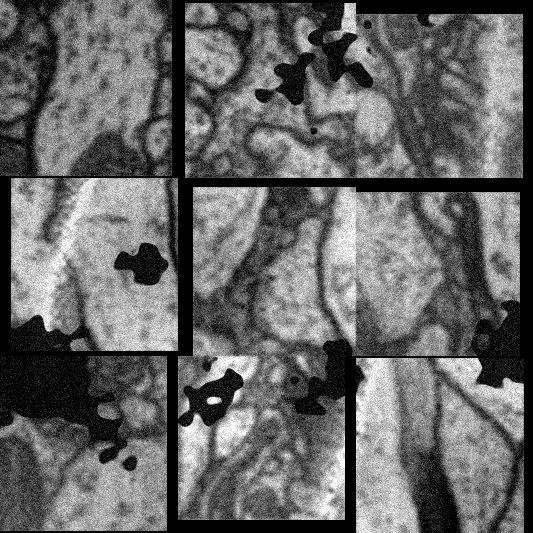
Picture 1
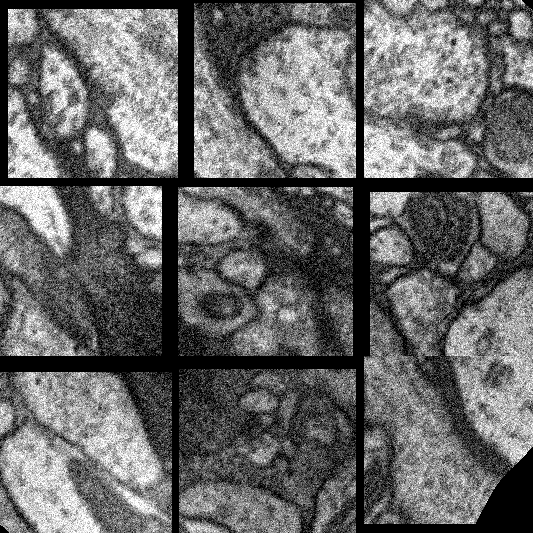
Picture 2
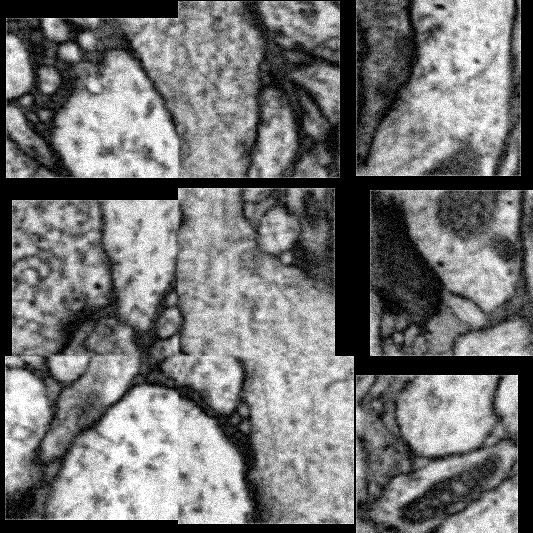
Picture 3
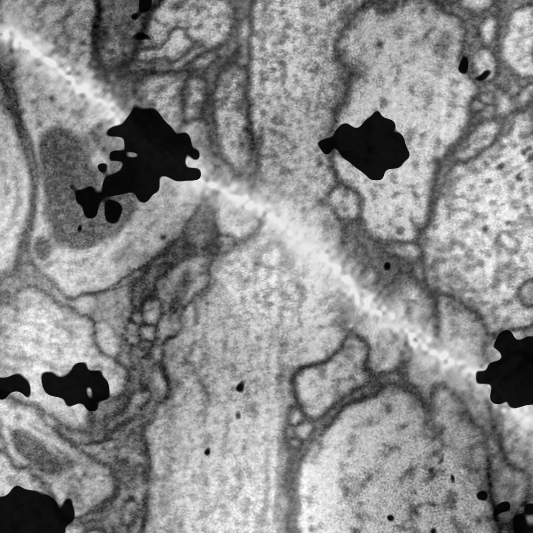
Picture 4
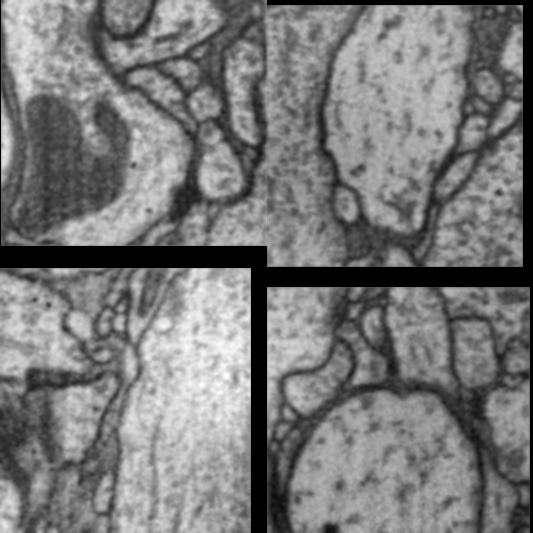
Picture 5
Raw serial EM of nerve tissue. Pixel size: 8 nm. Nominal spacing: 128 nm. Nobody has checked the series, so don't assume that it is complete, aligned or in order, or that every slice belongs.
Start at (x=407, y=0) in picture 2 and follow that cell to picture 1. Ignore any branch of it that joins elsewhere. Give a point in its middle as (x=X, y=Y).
(x=0, y=19)

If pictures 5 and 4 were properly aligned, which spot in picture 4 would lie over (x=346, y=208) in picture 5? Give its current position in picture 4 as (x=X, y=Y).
(x=347, y=198)

